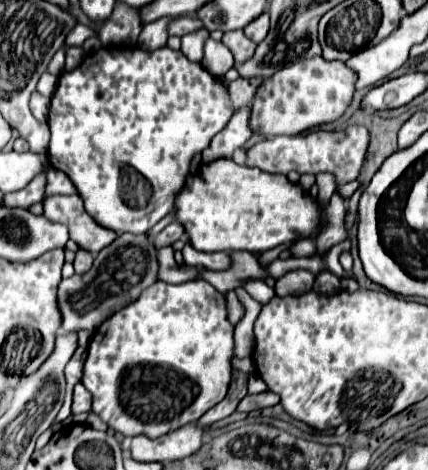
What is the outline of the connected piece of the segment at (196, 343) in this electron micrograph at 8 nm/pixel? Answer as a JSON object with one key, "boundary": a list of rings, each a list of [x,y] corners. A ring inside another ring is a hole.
{"boundary":[[[199,279],[199,281],[187,281],[187,283],[179,283],[179,285],[157,281],[155,285],[147,287],[139,295],[137,301],[133,301],[131,305],[119,309],[107,321],[103,321],[103,325],[93,333],[91,343],[89,343],[89,351],[87,351],[87,359],[85,359],[85,367],[83,367],[83,379],[81,379],[81,383],[93,395],[93,411],[113,431],[121,431],[125,437],[147,435],[147,437],[155,439],[155,437],[161,437],[161,435],[165,435],[169,431],[175,431],[175,429],[191,423],[191,421],[197,421],[207,409],[211,409],[213,405],[217,405],[225,397],[229,381],[231,381],[231,357],[233,357],[233,325],[227,321],[225,295],[219,293],[211,283],[207,283],[203,279]]]}

